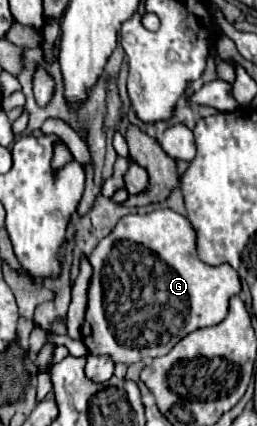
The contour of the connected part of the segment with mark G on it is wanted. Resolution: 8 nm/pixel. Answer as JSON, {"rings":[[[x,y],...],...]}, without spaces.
{"rings":[[[169,208],[123,216],[97,244],[89,262],[93,266],[93,276],[81,338],[91,354],[107,354],[115,362],[123,364],[165,356],[187,334],[219,324],[227,316],[229,300],[241,292],[239,276],[229,264],[209,266],[199,260],[197,234],[193,232],[193,226],[185,216]]]}

